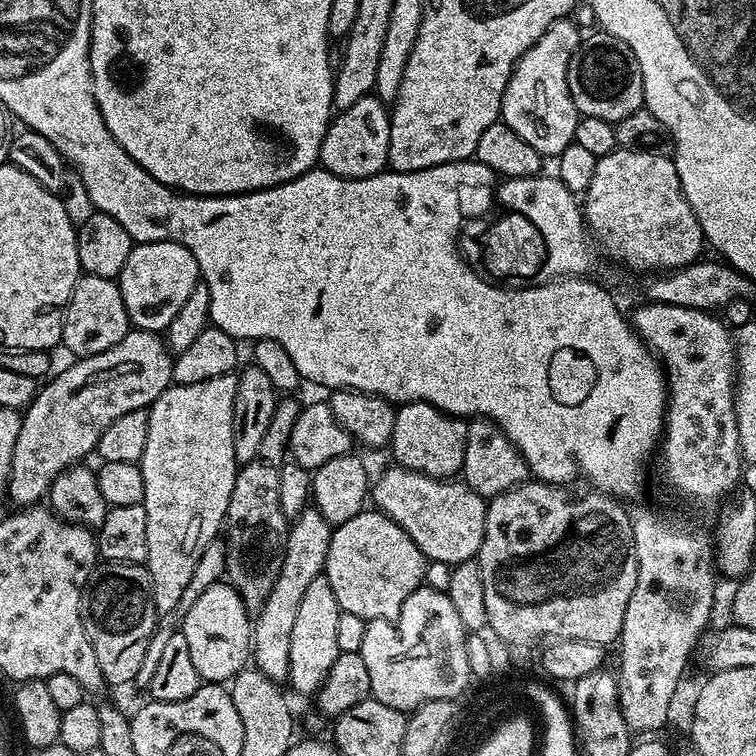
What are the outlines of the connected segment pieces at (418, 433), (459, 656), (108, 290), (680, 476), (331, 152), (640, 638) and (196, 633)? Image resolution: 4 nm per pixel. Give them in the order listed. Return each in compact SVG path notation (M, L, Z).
M410 402L396 408L394 434L390 441L392 456L397 465L409 468L418 474L433 476L439 480L455 477L460 472L462 458L466 458L466 434L468 420L451 416L430 402Z
M427 586L414 590L414 594L410 594L410 598L402 602L402 610L396 620L369 620L366 626L359 653L362 662L366 662L367 672L370 673L371 699L386 706L394 706L394 710L405 714L426 702L455 701L456 696L467 690L468 680L473 679L470 662L466 658L466 642L469 635L447 592L439 592Z
M81 275L70 294L70 302L64 311L64 325L60 339L63 347L68 347L73 357L102 354L110 346L118 346L130 331L130 321L126 314L126 302L122 302L122 290L116 280Z
M644 302L641 308L630 312L630 323L652 355L660 361L668 382L668 409L664 411L664 434L658 445L660 472L682 499L692 504L719 505L742 480L735 416L737 362L733 329L719 315L711 312L655 302Z
M375 95L363 96L354 106L337 111L326 130L326 138L320 147L319 167L347 180L370 178L388 168L390 150L389 109L385 101Z
M640 508L631 513L632 533L638 562L638 578L634 582L634 594L626 606L626 618L622 618L622 630L618 641L620 648L620 709L622 718L633 733L656 734L668 720L672 699L680 688L680 675L688 668L688 659L693 659L694 649L702 633L709 627L712 603L716 600L716 576L718 569L714 563L714 544L700 528L671 520L652 508Z
M219 582L203 591L186 614L182 631L186 646L190 646L190 659L198 670L201 681L228 682L246 667L252 651L250 609L242 602L238 590L227 582Z

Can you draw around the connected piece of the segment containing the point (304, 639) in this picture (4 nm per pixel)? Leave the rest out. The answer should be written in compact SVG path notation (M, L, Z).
M321 574L310 582L302 603L298 606L298 615L294 617L294 630L290 634L290 670L287 683L292 684L296 692L308 698L315 697L324 686L324 679L330 674L330 666L340 657L338 650L337 627L340 617L338 598L330 587L327 575Z

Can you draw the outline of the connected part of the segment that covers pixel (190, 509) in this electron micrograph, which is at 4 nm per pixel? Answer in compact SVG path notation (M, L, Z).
M232 372L226 374L218 374L218 378L206 378L206 382L190 382L189 384L172 384L168 387L162 395L154 403L151 408L148 409L148 417L150 418L150 426L146 429L146 450L142 450L142 458L139 460L139 468L142 474L142 482L145 484L145 496L144 496L144 509L146 510L146 554L148 555L146 561L146 567L148 569L148 577L152 579L152 593L154 594L154 606L157 613L163 614L172 611L174 606L178 605L178 600L185 592L186 586L189 585L190 578L193 577L194 568L198 563L199 558L202 557L202 552L206 550L206 546L209 546L212 540L217 539L221 535L222 529L226 524L226 517L228 515L228 507L230 506L230 494L234 490L234 478L238 471L238 465L236 462L236 455L234 454L234 394L238 390L238 382L236 376Z

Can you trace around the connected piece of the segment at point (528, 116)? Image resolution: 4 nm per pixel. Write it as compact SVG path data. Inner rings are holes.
M565 18L554 22L550 30L520 56L510 74L510 82L506 82L506 94L500 107L502 123L510 126L518 138L530 142L544 158L560 156L566 146L573 144L574 130L580 121L574 98L570 98L568 71L572 55L582 43L582 32L570 21Z

